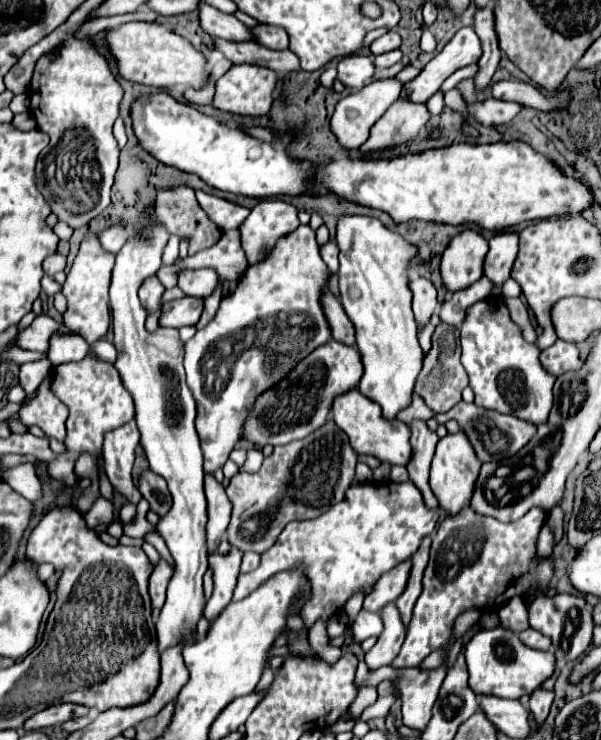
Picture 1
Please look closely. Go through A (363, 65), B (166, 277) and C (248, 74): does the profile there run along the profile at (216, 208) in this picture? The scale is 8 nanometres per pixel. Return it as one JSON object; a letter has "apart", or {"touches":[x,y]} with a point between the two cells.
{"A":"apart","B":"apart","C":"apart"}

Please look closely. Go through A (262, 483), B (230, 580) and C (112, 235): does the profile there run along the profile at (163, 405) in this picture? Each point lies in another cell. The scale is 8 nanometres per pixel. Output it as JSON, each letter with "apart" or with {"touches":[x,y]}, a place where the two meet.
{"A":"apart","B":{"touches":[207,561]},"C":{"touches":[122,245]}}

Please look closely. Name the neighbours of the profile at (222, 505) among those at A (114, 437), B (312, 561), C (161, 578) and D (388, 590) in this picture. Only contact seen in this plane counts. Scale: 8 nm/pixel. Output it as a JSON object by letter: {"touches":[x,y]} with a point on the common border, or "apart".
{"A":"apart","B":"apart","C":"apart","D":"apart"}

